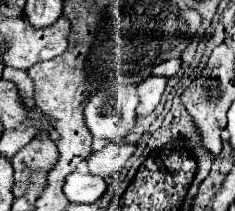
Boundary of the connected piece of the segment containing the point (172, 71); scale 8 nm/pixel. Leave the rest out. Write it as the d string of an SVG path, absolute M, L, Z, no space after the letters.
M173 58L173 60L167 60L167 62L159 64L159 66L155 66L153 74L155 76L167 76L169 78L169 76L175 76L179 68L181 68L181 60L179 58Z

